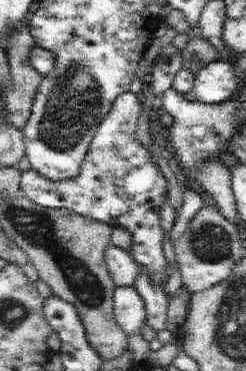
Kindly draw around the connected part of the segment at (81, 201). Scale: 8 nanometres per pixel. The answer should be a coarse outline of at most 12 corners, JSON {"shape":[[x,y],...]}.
{"shape":[[116,98],[80,173],[21,172],[27,198],[132,234],[166,288],[166,177],[136,131],[145,101]]}

